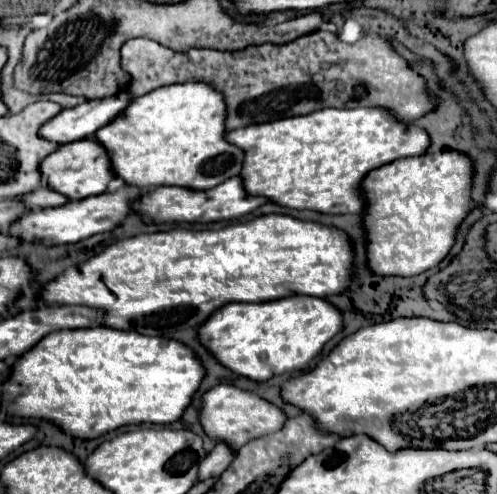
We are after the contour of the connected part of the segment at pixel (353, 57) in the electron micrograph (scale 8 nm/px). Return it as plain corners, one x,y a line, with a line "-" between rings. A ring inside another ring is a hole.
321,29
285,45
259,45
235,53
215,49
189,49
177,53
151,39
129,39
121,47
121,67
131,75
127,93
139,97
153,89
187,81
213,85
213,89
225,95
227,131
297,117
297,113
307,115
325,107
385,107
395,119
411,123
433,109
433,99
427,97
423,79
413,73
403,59
399,73
399,59
401,57
393,53
393,47
383,37
365,35
349,45
-
313,75
321,75
323,81
313,81

